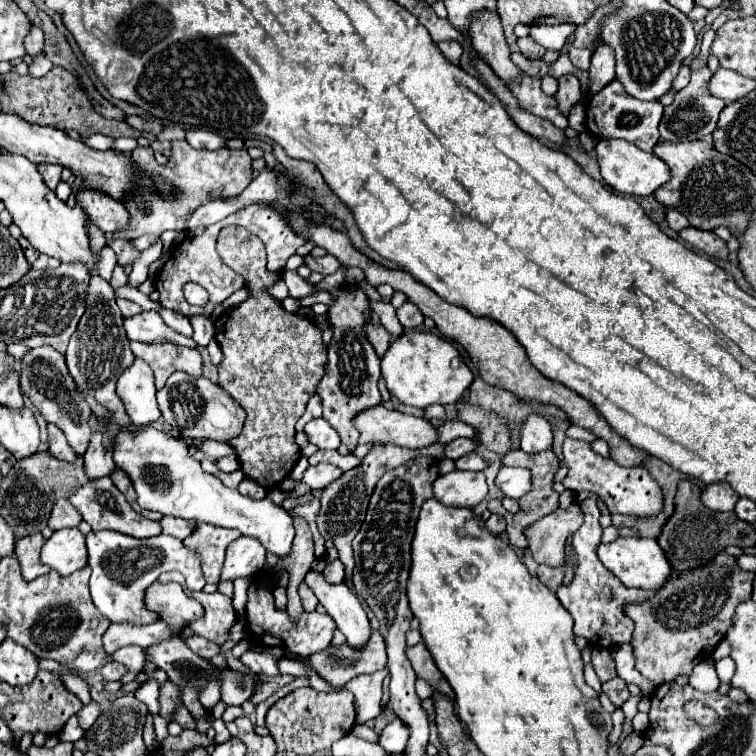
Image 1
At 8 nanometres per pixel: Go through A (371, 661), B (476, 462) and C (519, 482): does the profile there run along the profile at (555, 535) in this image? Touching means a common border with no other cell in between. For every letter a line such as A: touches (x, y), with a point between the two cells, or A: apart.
A: apart
B: apart
C: apart

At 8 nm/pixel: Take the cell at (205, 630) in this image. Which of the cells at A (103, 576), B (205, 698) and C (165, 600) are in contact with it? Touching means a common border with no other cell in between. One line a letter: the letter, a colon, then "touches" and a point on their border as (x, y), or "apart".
A: touches (193, 590)
B: apart
C: touches (196, 601)

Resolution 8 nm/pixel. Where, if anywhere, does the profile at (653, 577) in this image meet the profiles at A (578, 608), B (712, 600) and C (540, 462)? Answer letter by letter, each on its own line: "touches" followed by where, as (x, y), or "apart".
A: touches (618, 577)
B: touches (667, 581)
C: apart

